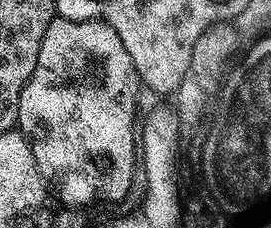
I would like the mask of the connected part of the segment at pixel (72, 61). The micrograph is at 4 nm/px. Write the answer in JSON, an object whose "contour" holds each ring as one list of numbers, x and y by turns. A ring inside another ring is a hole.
{"contour":[[55,16,54,20,50,22,48,31,44,31,44,39,40,43,40,55,36,59,36,67,32,71,24,91,20,91,17,128,29,138,32,155,36,159,43,178,47,182,53,183,55,181,58,184,58,189,62,192,63,199,66,200,63,202,67,206,86,207,86,204,94,196,111,197,112,200,118,201,121,197,129,195,130,184,134,181,134,165,136,169,136,121,134,125,134,112,138,109,138,89,140,90,140,82,136,67,132,63,132,55,128,55,128,51,124,51,124,43,120,43,120,35,116,35,116,31,111,25,107,25,101,19,73,21,60,16]]}

